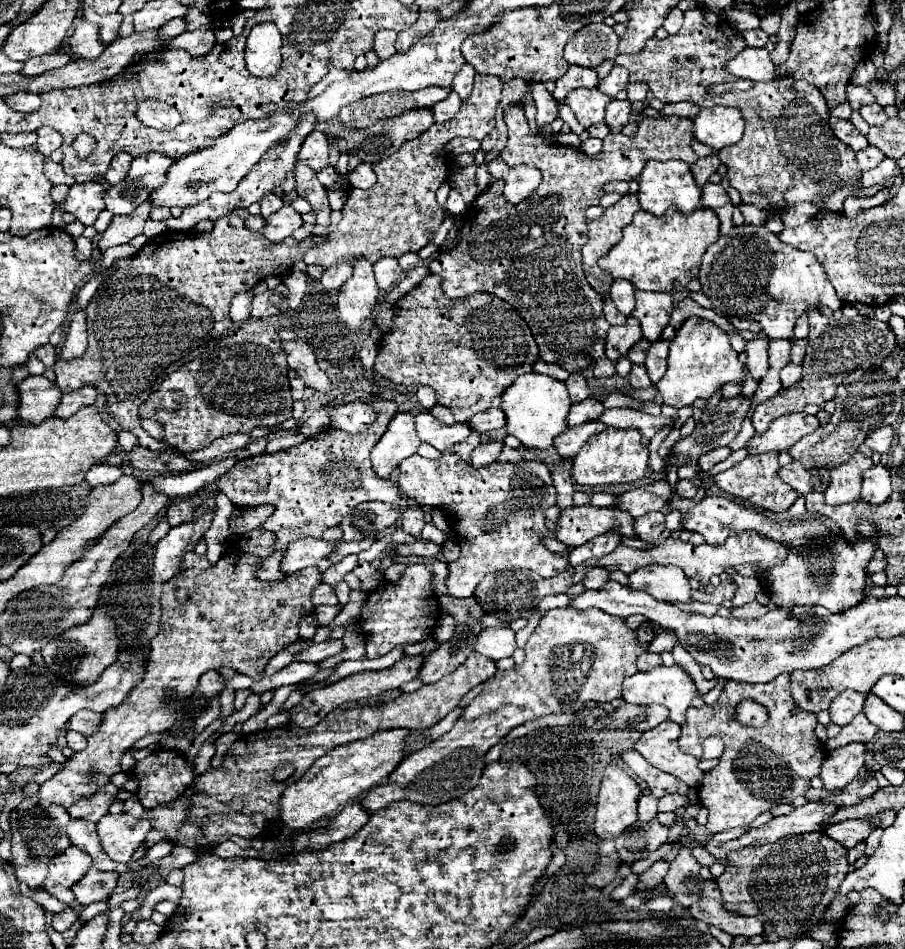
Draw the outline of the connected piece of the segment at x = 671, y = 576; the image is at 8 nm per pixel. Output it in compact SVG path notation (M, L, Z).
M644 566L630 574L630 588L644 590L652 598L690 604L690 584L678 566Z

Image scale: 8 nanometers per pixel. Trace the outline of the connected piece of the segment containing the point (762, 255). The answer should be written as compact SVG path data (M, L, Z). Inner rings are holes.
M734 226L732 234L720 236L702 256L700 266L700 282L702 292L712 300L714 308L718 308L724 316L738 316L756 320L762 326L762 332L768 338L792 338L794 322L806 312L810 304L822 304L832 310L840 308L842 302L834 292L834 286L828 282L824 268L820 268L818 258L812 252L800 252L788 244L782 244L776 234L768 232L762 226Z

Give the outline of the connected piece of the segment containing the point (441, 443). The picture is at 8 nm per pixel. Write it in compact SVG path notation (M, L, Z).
M418 412L416 414L416 432L418 432L420 440L426 440L436 450L446 452L454 444L462 442L472 432L472 428L468 426L468 422L456 422L452 426L446 426L429 412Z

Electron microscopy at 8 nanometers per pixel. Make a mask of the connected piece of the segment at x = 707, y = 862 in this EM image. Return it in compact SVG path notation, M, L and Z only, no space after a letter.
M697 846L692 849L692 854L696 861L703 867L710 867L716 862L714 856L712 856L703 846Z

